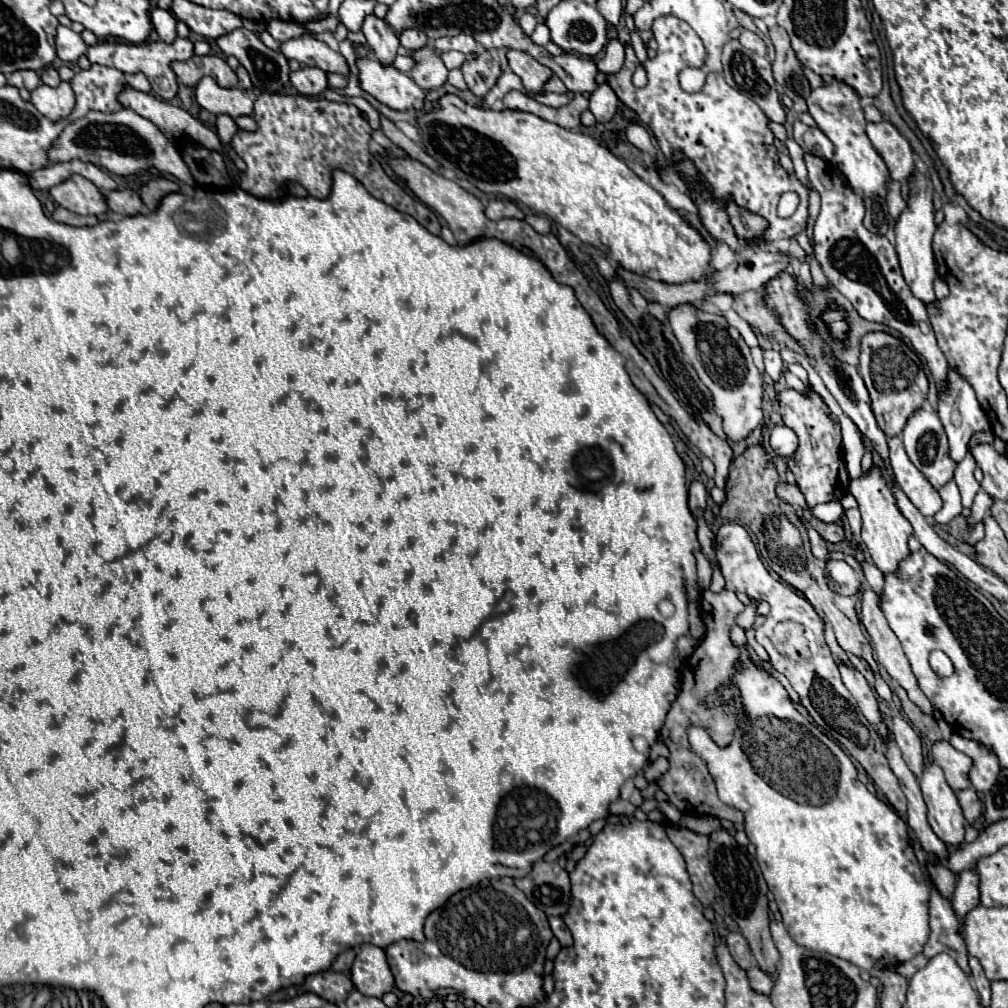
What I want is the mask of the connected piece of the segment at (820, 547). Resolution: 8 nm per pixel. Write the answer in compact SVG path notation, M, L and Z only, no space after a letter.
M807 522L807 528L809 528L809 542L811 542L811 552L819 558L819 560L825 560L829 550L827 550L827 542L817 534L817 530L811 528L811 524Z

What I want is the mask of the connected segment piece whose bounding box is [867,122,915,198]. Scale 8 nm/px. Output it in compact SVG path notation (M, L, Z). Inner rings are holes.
M891 122L867 124L867 134L869 134L869 140L873 142L875 150L885 160L891 178L901 182L903 198L907 198L907 178L915 170L915 164L911 160L909 142L899 134L899 130Z

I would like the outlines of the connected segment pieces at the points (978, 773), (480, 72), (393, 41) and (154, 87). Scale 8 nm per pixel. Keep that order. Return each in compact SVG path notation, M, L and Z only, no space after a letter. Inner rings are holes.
M953 734L949 740L957 750L961 750L963 754L967 754L973 760L973 768L969 772L969 778L973 782L973 788L979 792L987 792L993 788L993 782L997 782L997 774L1001 770L999 766L999 758L995 756L995 752L981 744L981 742L973 742L967 740L959 734Z
M483 52L477 58L465 60L461 66L461 72L465 76L469 90L477 96L485 96L501 76L501 68L491 60L489 52Z
M369 14L369 16L365 16L361 30L367 38L367 44L373 48L375 58L381 64L391 64L393 58L397 56L397 48L399 48L399 38L393 32L393 28L383 18Z
M175 38L171 44L163 40L145 42L145 44L127 44L127 42L97 42L95 46L87 48L89 62L103 64L103 66L115 66L125 74L137 74L143 72L151 84L151 92L163 100L171 100L177 94L177 80L173 70L169 68L169 62L173 60L189 60L193 56L193 44L187 38Z

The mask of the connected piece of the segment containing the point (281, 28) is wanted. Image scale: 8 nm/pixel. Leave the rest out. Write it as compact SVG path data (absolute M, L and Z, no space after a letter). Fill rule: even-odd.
M273 20L267 24L267 30L269 34L283 42L283 40L289 40L289 38L295 38L295 36L301 36L303 32L307 32L301 24L295 24L295 22L285 22L285 20Z

